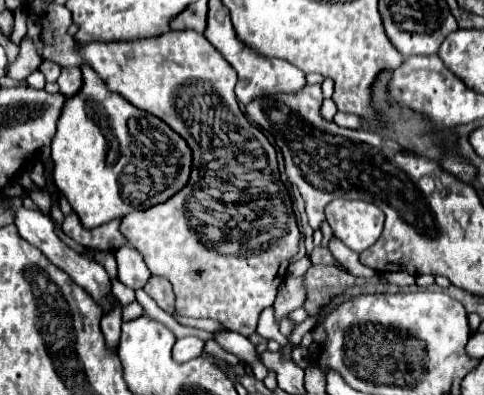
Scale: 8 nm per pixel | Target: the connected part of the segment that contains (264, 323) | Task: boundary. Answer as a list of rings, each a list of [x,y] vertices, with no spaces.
[[[270,307],[270,309],[264,309],[264,311],[260,313],[256,333],[258,333],[260,337],[264,337],[264,339],[272,337],[272,339],[276,339],[280,345],[286,345],[286,337],[278,331],[278,325],[274,323],[274,309],[272,309],[272,307]]]

